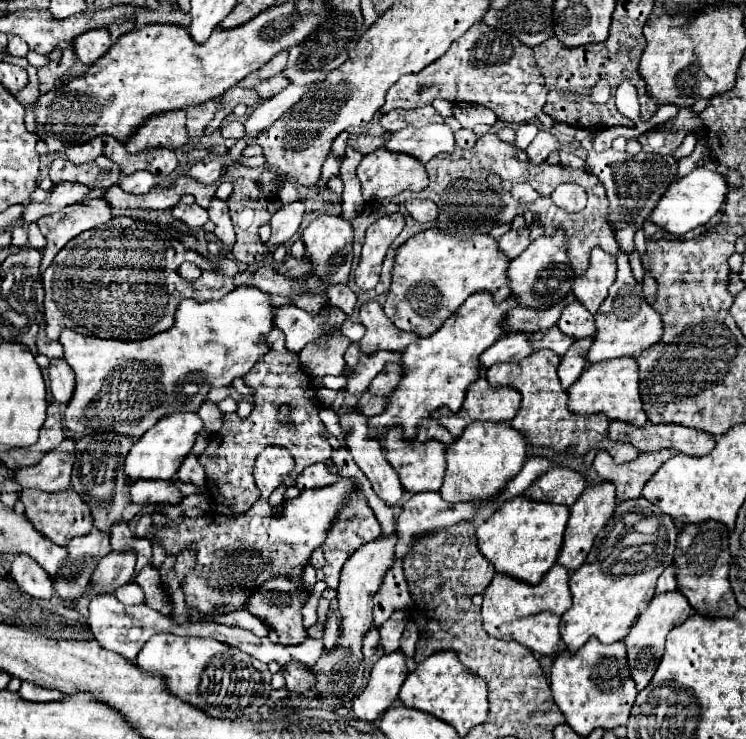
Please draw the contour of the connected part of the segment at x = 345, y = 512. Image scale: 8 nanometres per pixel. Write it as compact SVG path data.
M355 492L349 500L347 506L341 510L335 526L331 528L331 534L327 536L323 550L325 550L325 566L323 566L323 574L325 574L325 582L329 588L337 588L339 586L339 576L341 576L341 568L345 564L345 560L365 542L375 540L381 534L381 526L373 514L373 510L367 506L367 500L363 498L361 492Z

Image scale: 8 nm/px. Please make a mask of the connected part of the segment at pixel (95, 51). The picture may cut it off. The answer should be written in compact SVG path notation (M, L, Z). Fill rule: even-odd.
M99 28L99 30L89 30L87 34L77 36L73 44L75 44L77 58L89 66L111 48L113 40L105 28Z

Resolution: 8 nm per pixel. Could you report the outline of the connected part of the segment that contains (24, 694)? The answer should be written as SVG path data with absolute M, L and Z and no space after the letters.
M23 682L19 688L19 696L31 702L51 702L53 700L53 692L41 686L35 686L31 682Z

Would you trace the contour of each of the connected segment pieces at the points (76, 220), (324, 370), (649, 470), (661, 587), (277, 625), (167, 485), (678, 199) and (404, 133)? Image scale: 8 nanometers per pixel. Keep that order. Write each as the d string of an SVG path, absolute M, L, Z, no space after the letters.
M101 196L91 198L79 204L71 204L59 214L51 214L47 218L41 218L37 224L47 238L47 246L43 250L43 270L51 264L55 254L75 236L79 236L85 230L91 230L95 226L107 224L113 218L113 206Z
M333 330L315 342L309 342L299 352L299 362L303 362L303 370L307 370L309 376L339 376L345 368L345 352L349 344L351 340L341 330Z
M599 450L593 468L603 480L609 480L617 488L617 500L629 500L629 498L639 498L643 482L655 474L655 470L669 458L673 458L677 452L675 450L659 450L659 452L645 452L639 454L633 462L617 464L613 456L607 450Z
M669 564L665 570L663 570L663 574L659 576L659 580L657 580L657 590L655 590L655 594L661 594L661 592L669 592L669 590L675 590L677 588L677 580L675 580L675 564Z
M279 574L279 576L271 576L261 588L247 592L245 610L249 610L263 624L267 624L271 630L275 630L279 634L281 644L299 644L307 638L301 608L309 600L309 596L311 596L311 590L303 590L301 586L297 586L297 582L293 578Z
M137 480L131 482L131 502L149 506L149 504L177 504L183 496L175 490L173 480Z
M695 168L691 174L687 174L685 178L675 180L667 192L663 194L663 198L657 202L655 210L651 212L649 220L655 222L657 226L665 228L667 232L673 234L685 234L701 224L707 224L717 210L723 208L725 204L725 196L727 196L727 182L719 172L713 172L709 168Z
M443 122L429 124L423 128L405 126L403 130L391 132L391 138L385 148L395 152L407 152L427 164L433 156L455 150L455 132Z

